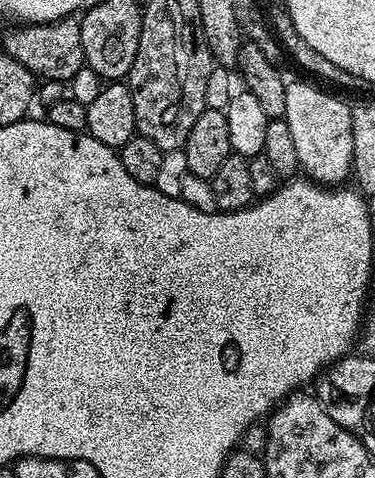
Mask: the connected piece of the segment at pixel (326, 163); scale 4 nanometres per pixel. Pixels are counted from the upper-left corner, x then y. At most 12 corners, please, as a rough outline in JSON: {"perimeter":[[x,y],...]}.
{"perimeter":[[291,80],[285,114],[302,175],[351,176],[351,104]]}

